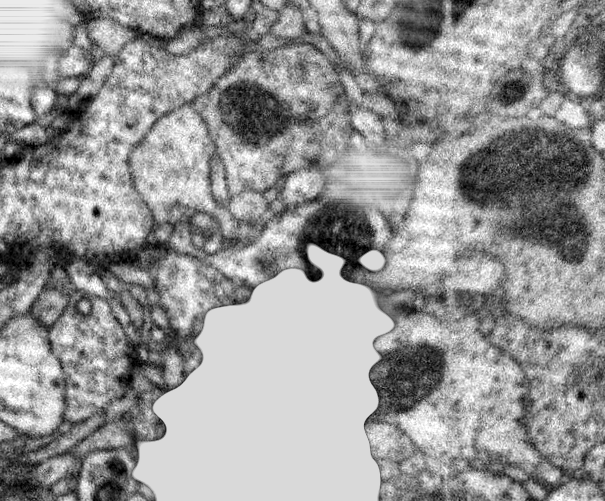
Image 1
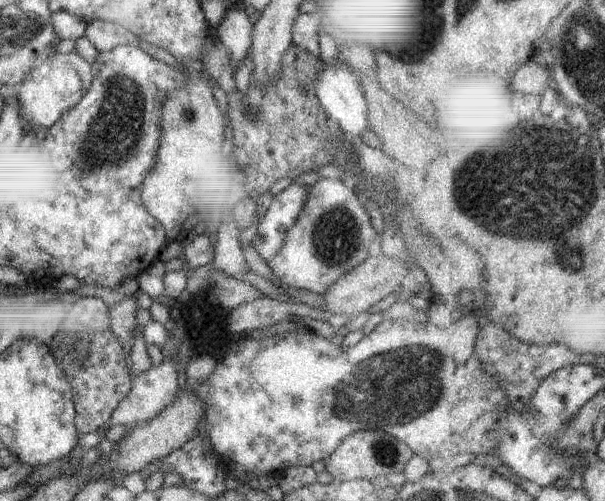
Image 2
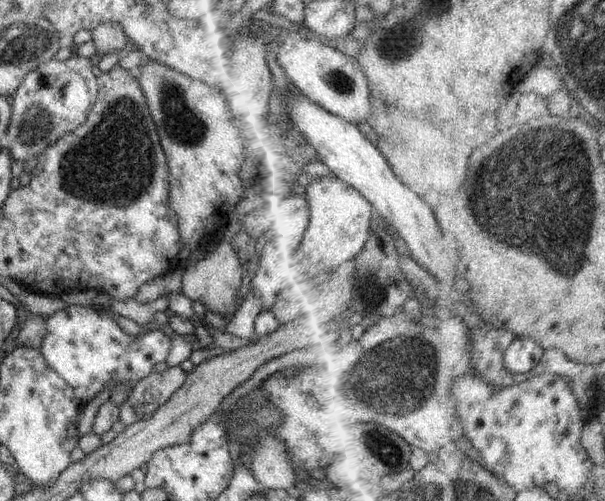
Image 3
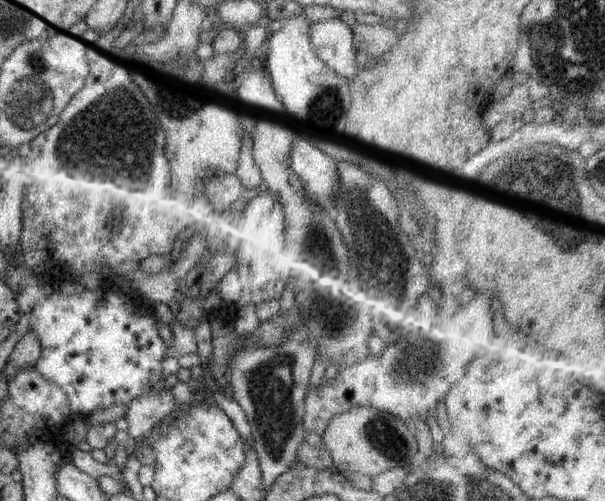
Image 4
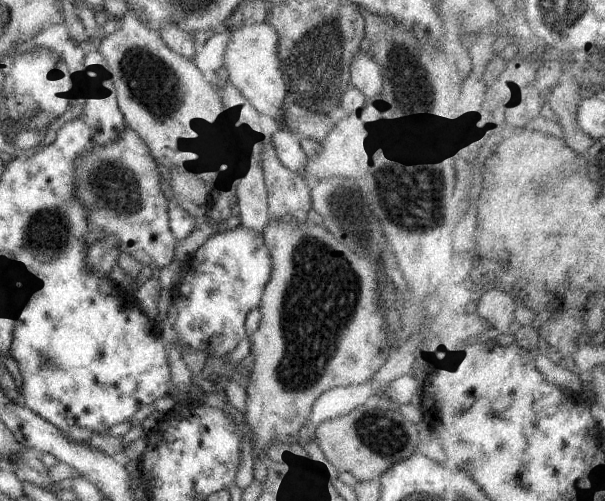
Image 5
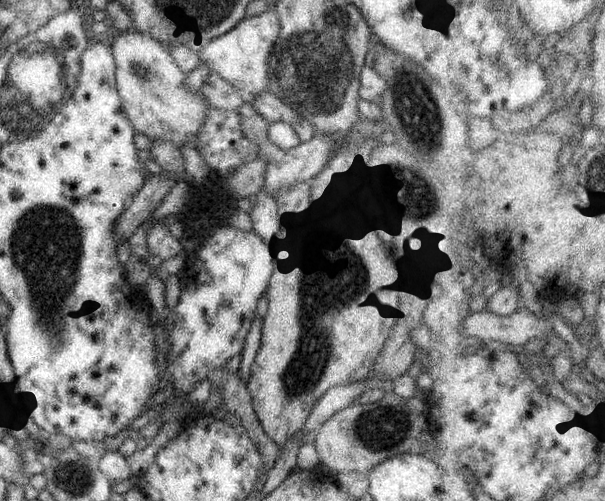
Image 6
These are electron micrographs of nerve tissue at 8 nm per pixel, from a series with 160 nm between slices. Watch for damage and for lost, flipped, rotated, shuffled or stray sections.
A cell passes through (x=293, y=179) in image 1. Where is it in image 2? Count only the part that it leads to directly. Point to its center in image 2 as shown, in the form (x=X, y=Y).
(x=284, y=208)

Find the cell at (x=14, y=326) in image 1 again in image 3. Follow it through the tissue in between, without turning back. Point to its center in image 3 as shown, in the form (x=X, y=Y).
(x=36, y=412)

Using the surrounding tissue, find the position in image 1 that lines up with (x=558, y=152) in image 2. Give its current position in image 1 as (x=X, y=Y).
(x=561, y=150)

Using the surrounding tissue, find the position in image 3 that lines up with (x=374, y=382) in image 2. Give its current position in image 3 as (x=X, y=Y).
(x=369, y=377)

